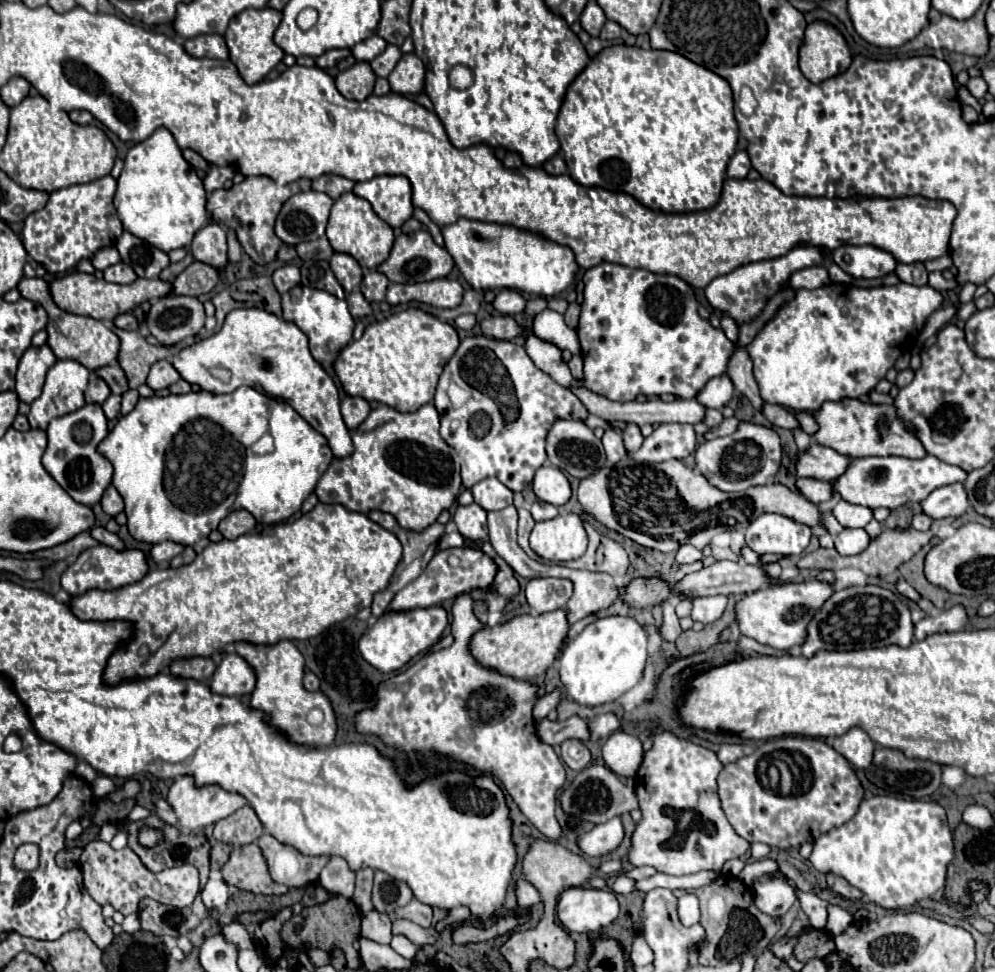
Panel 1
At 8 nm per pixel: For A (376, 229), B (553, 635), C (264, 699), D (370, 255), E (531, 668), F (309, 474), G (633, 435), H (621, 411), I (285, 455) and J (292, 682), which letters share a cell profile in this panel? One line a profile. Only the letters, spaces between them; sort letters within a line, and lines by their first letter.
A D
B E
C J
F I
G
H

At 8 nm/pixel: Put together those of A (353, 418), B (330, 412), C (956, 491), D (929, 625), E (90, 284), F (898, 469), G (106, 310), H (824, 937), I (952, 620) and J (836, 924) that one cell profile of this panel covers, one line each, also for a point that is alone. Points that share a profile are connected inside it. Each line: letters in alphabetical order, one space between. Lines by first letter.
A
B
C
D I
E G
F
H
J

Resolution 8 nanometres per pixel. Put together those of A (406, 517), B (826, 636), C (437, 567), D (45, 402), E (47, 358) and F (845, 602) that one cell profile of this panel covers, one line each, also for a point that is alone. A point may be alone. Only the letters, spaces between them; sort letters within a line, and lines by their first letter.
A
B F
C
D
E

